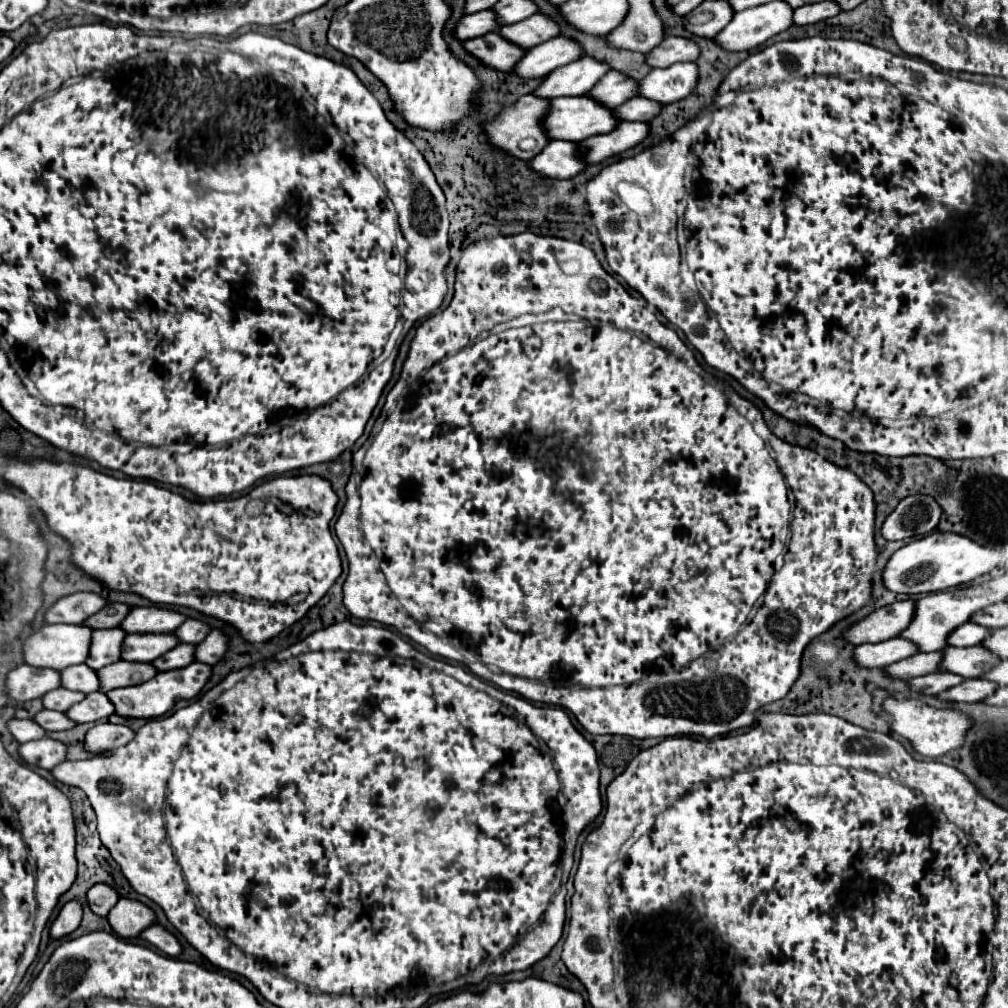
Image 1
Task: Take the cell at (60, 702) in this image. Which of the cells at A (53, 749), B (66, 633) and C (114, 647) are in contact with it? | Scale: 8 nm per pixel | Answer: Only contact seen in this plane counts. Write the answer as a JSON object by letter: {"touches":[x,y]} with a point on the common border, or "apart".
{"A":"apart","B":"apart","C":"apart"}

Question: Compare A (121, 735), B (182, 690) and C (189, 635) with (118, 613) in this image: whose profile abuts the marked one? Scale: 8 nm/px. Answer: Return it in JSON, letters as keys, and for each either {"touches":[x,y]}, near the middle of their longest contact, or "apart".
{"A":"apart","B":"apart","C":"apart"}

